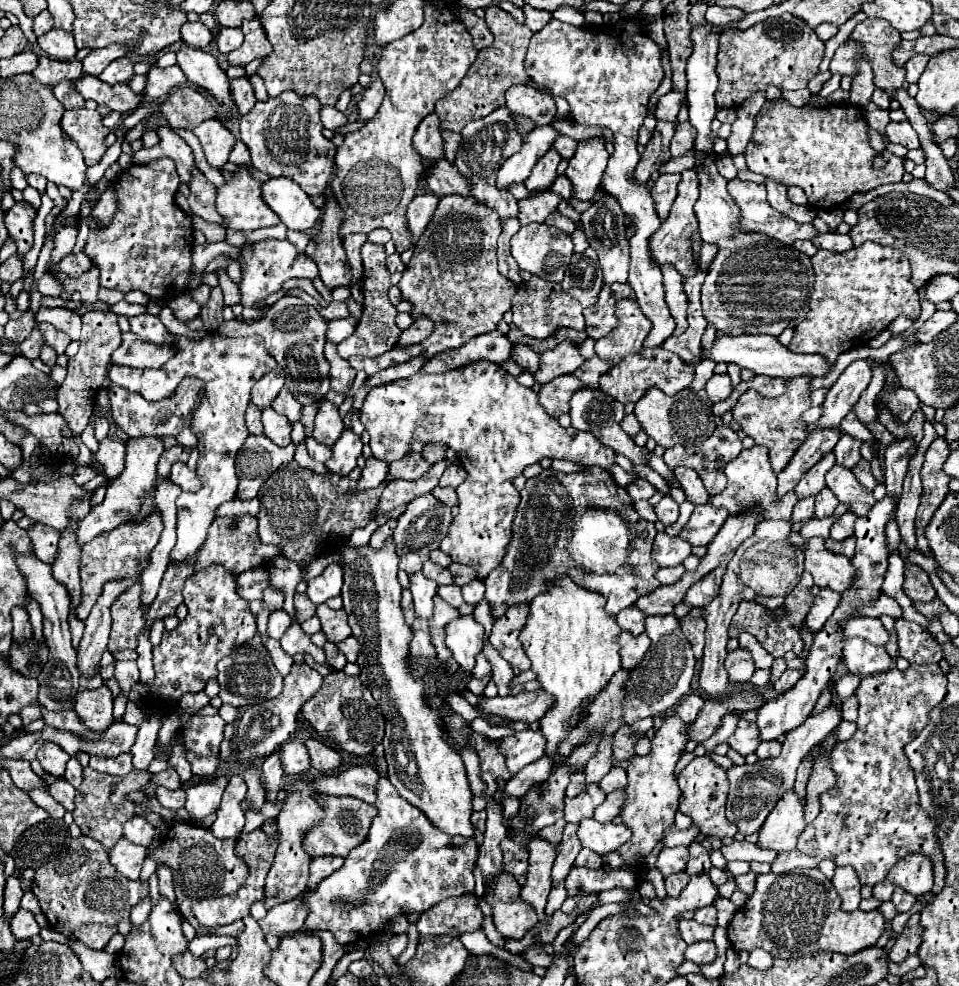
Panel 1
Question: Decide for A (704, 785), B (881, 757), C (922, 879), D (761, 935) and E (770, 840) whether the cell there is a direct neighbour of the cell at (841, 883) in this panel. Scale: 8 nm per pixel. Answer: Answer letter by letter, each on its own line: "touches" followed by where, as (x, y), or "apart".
A: apart
B: touches (854, 870)
C: apart
D: touches (839, 899)
E: apart

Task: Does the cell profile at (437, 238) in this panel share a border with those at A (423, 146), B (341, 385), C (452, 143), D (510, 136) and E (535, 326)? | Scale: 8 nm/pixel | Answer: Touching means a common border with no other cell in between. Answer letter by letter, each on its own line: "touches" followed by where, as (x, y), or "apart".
A: apart
B: touches (351, 366)
C: apart
D: touches (487, 208)
E: touches (512, 298)

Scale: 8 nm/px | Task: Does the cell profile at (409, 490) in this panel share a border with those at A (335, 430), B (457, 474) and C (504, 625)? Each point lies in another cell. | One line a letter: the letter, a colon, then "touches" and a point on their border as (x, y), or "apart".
A: apart
B: touches (442, 473)
C: apart

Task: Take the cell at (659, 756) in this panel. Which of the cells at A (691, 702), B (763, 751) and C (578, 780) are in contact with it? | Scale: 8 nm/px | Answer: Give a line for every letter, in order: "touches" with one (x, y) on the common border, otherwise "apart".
A: touches (679, 718)
B: apart
C: apart

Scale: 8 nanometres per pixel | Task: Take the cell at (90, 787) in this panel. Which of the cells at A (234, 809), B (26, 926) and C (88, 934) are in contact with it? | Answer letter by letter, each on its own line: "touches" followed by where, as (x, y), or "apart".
A: apart
B: apart
C: touches (97, 841)

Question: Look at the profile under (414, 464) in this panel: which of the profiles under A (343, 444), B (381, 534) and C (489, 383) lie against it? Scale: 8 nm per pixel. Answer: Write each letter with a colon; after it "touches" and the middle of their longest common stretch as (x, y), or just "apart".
A: apart
B: apart
C: touches (401, 458)

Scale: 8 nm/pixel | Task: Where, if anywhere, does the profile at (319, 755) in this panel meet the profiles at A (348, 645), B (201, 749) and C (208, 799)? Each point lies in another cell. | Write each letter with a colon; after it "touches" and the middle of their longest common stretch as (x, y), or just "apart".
A: apart
B: apart
C: apart

